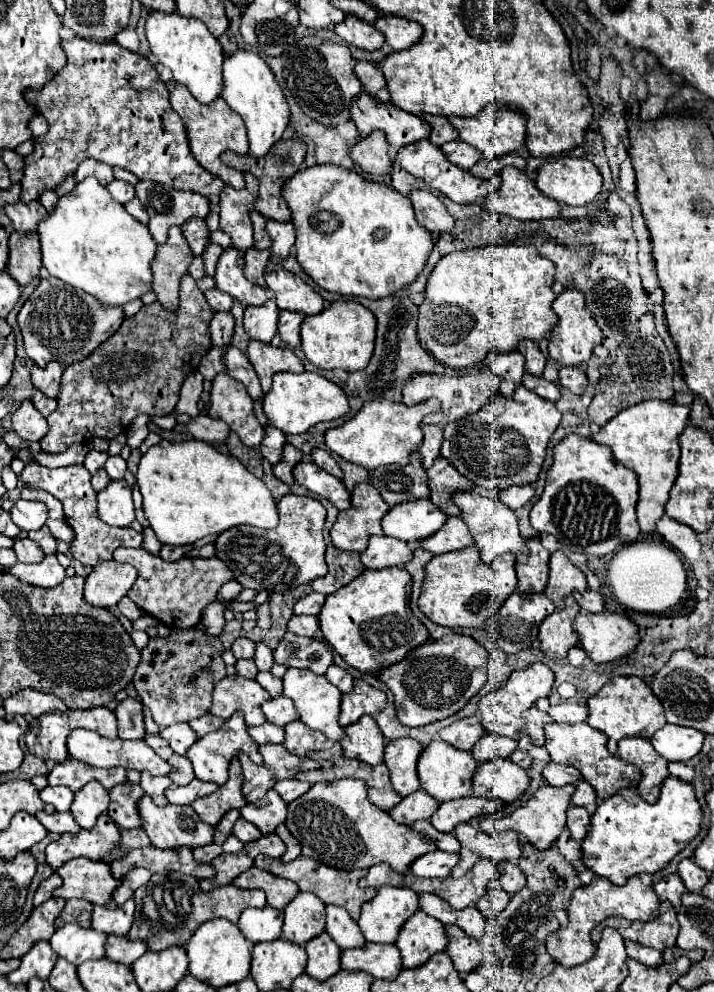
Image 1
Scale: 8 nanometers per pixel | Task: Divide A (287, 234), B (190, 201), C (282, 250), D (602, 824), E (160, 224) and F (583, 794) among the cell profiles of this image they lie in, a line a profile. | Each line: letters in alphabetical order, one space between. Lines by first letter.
A C
B E
D
F

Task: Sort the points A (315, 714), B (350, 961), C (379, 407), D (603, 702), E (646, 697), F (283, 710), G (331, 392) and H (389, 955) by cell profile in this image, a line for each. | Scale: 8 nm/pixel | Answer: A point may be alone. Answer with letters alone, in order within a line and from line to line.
A
B H
C
D E
F
G

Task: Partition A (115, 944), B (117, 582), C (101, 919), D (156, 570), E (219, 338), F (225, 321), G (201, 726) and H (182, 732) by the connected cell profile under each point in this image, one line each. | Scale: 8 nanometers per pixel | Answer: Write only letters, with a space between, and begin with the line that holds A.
A
B
C
D
E F
G
H

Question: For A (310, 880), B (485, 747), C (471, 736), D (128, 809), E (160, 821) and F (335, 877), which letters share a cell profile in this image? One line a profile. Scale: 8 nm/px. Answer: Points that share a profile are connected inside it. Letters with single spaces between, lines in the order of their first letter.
A F
B
C
D
E

